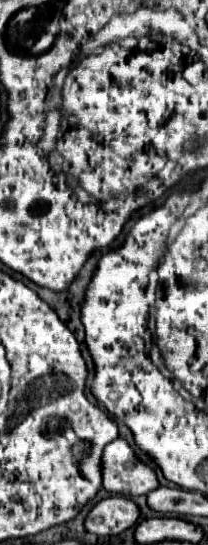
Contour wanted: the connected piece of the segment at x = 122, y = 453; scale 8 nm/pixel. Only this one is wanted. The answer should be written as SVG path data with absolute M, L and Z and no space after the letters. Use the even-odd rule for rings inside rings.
M121 438L105 446L101 458L103 488L119 496L145 496L159 486L153 468L139 462Z

